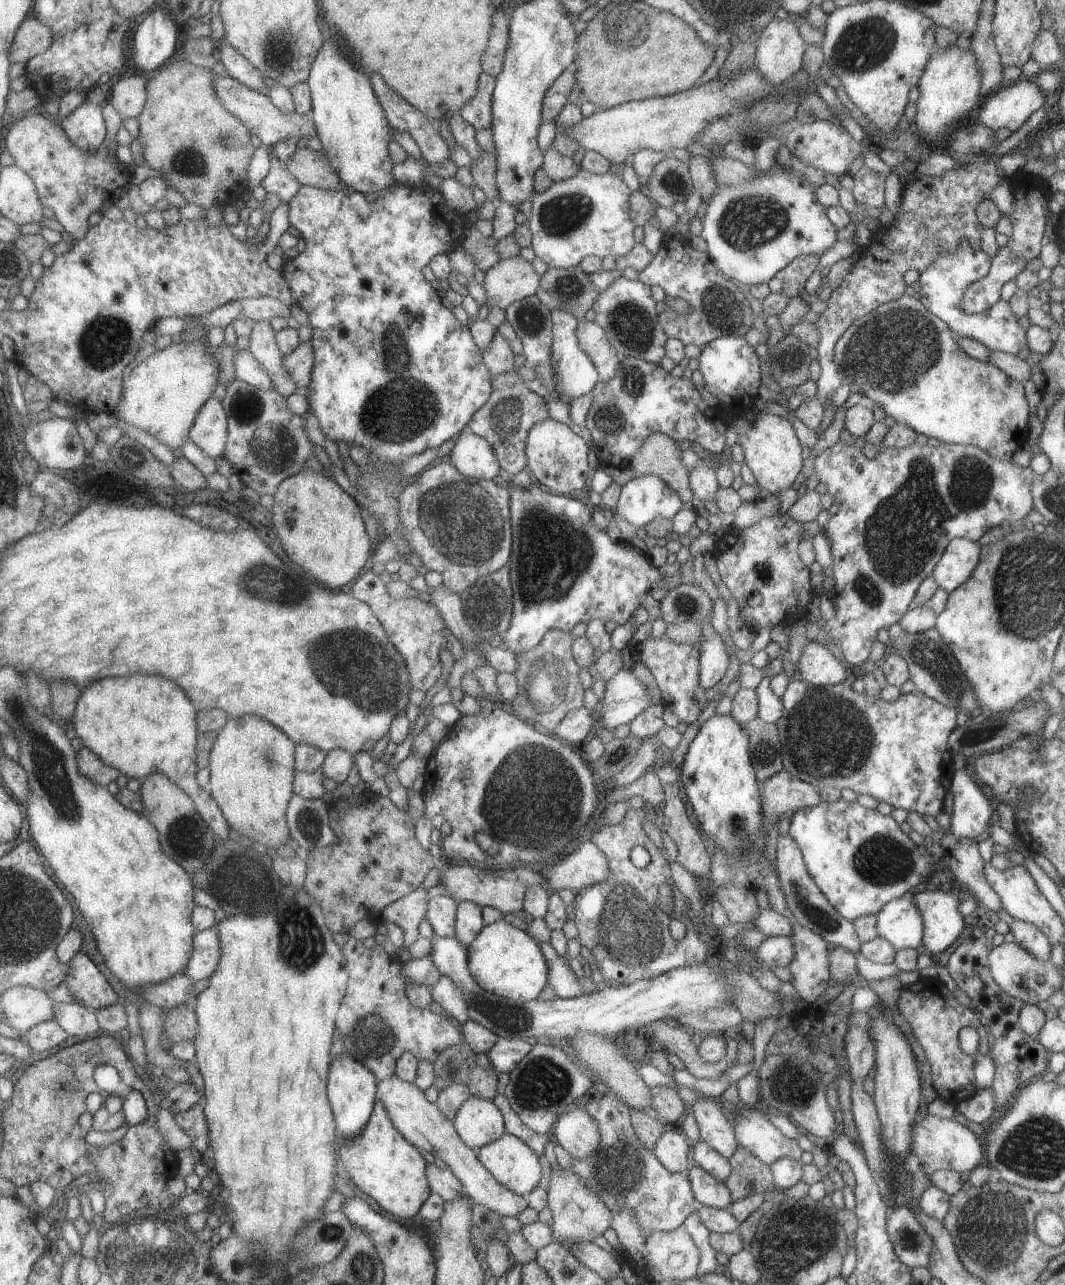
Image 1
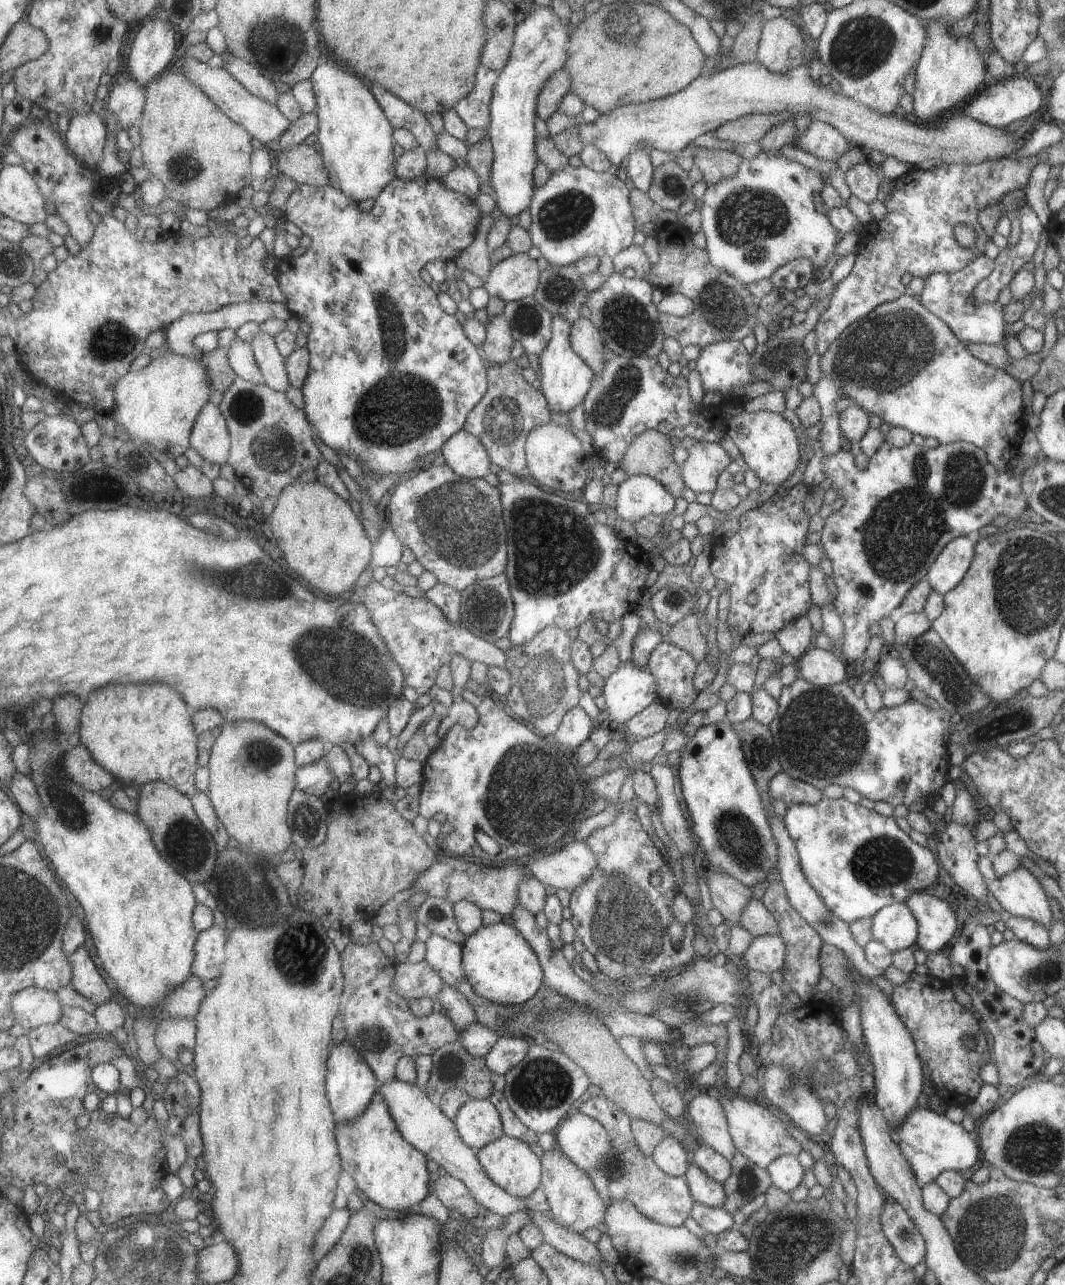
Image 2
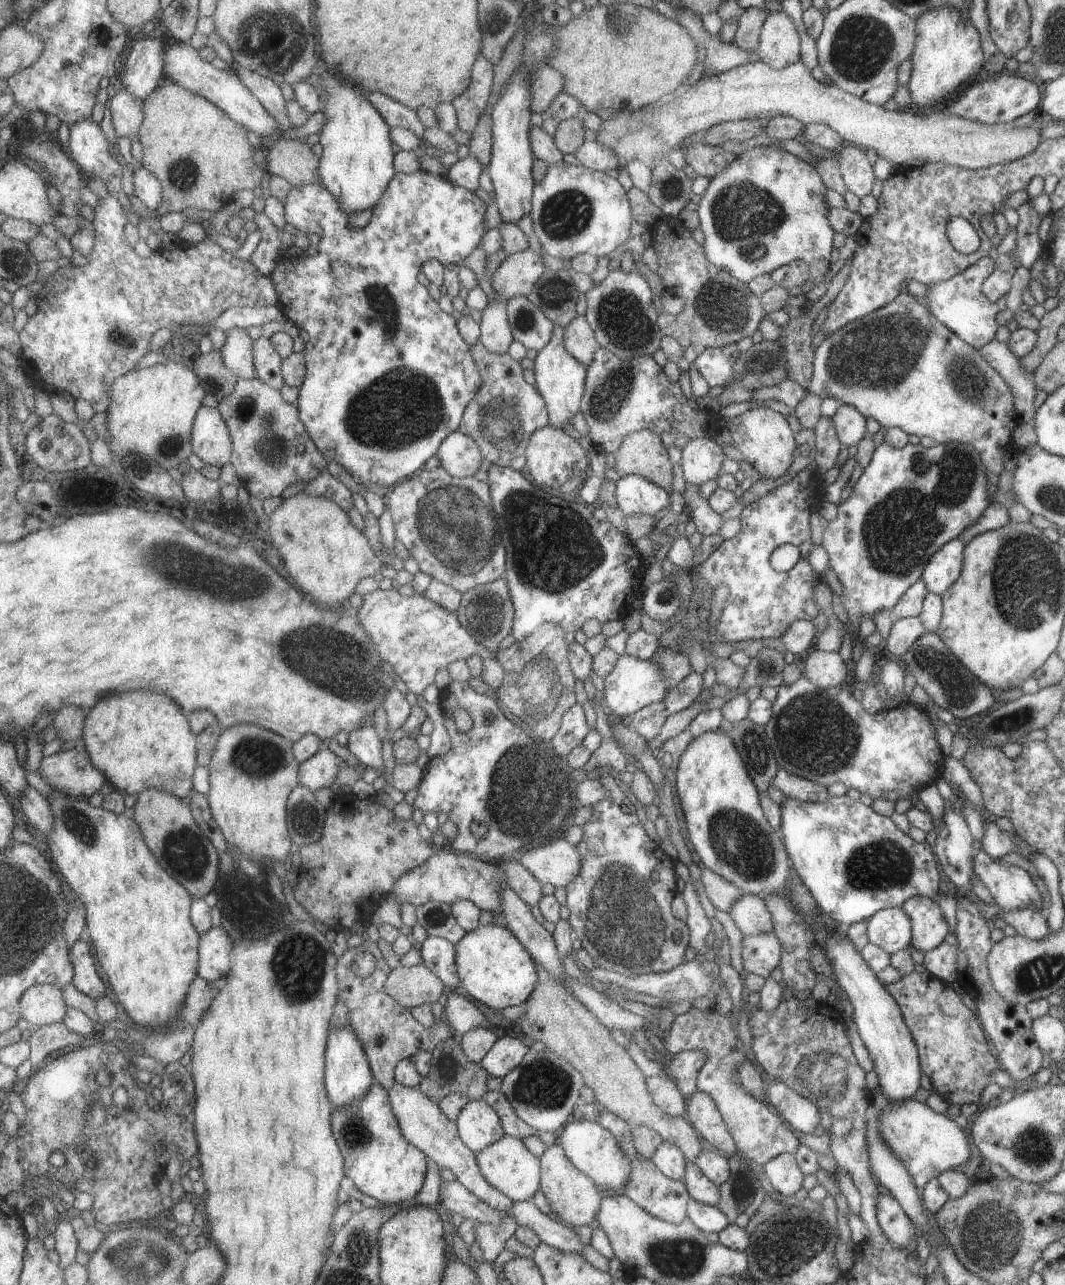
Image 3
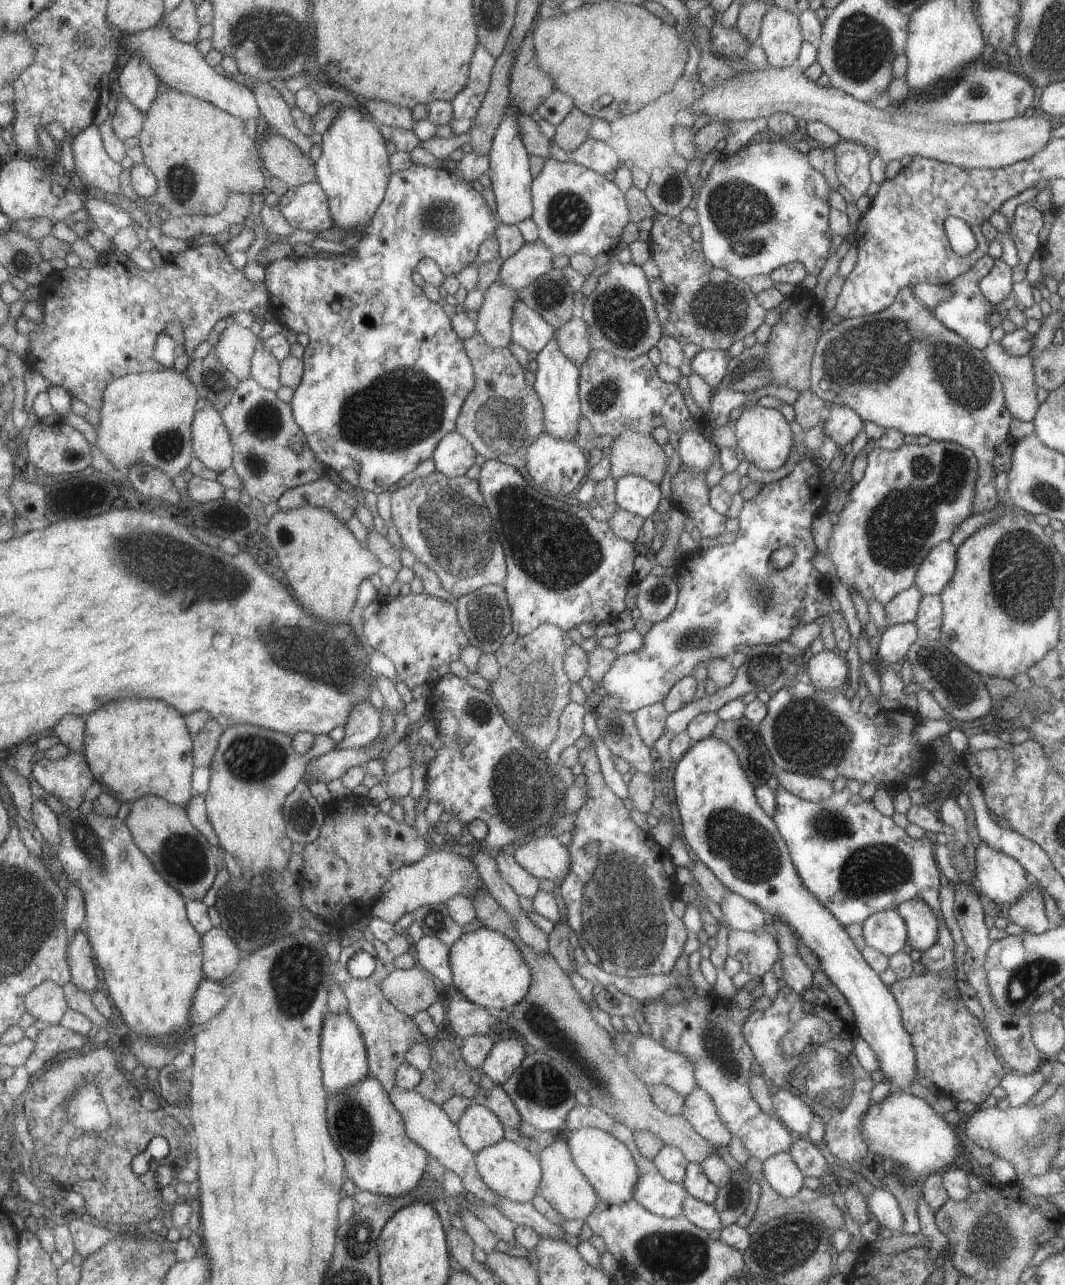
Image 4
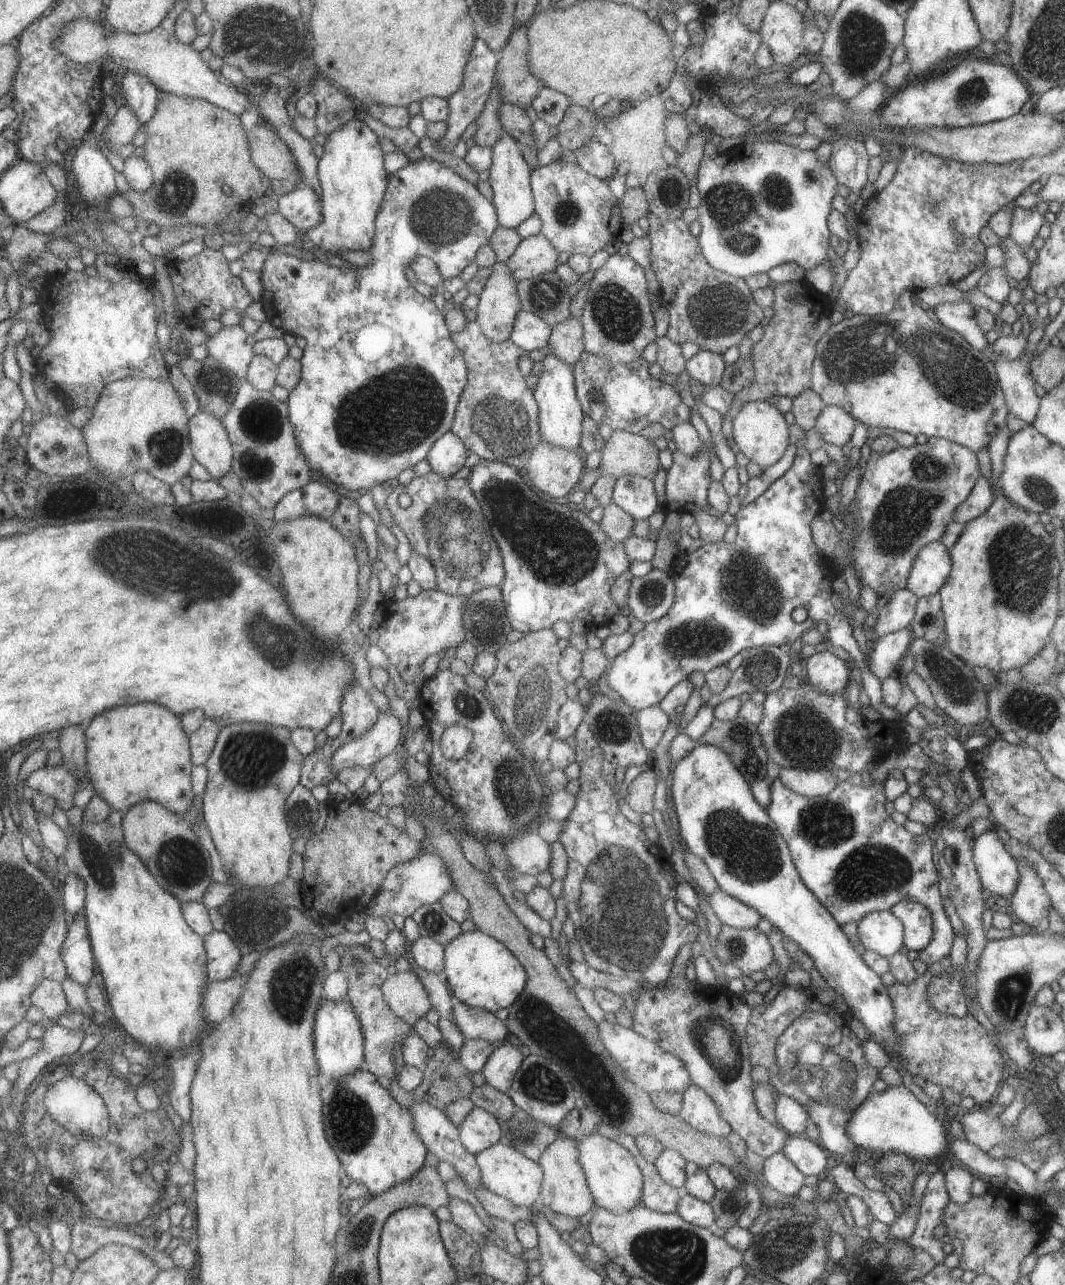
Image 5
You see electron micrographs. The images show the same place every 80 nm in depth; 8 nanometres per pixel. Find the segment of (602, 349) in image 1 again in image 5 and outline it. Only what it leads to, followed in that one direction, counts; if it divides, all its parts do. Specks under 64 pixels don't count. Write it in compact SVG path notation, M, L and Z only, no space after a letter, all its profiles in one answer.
M569 316L564 321L552 326L551 330L547 344L550 346L550 352L559 361L572 367L584 350L580 321Z

